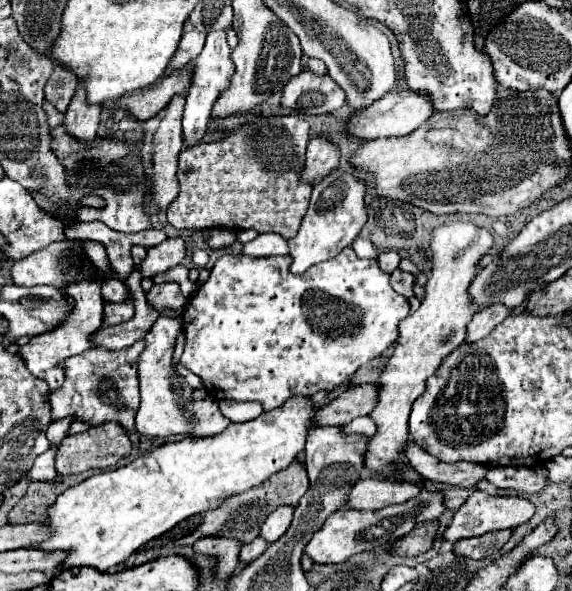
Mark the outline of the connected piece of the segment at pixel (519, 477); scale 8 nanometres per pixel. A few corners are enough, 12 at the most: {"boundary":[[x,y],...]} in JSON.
{"boundary":[[487,468],[497,488],[533,494],[545,486],[547,470]]}

